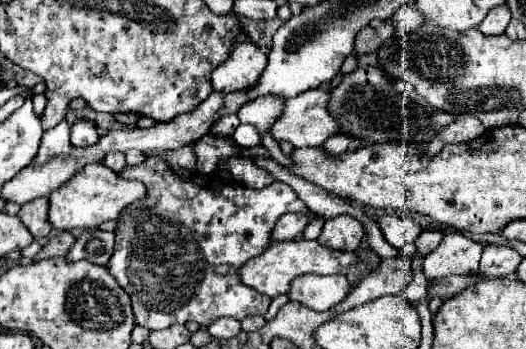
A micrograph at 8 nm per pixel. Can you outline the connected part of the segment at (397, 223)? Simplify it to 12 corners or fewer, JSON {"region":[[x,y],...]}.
{"region":[[398,215],[378,221],[384,239],[396,249],[416,243],[418,223]]}

